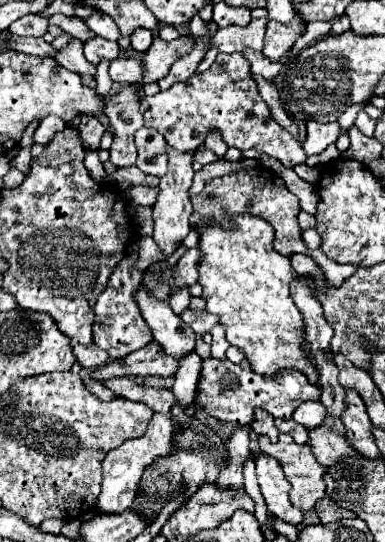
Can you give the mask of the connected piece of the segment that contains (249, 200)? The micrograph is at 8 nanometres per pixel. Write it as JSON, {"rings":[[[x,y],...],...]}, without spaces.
{"rings":[[[255,166],[255,168],[241,168],[239,172],[215,178],[205,184],[203,192],[197,196],[191,196],[193,202],[193,214],[191,214],[191,224],[199,226],[203,224],[205,218],[213,218],[217,222],[227,224],[231,216],[235,214],[253,214],[263,220],[267,220],[275,228],[275,250],[281,252],[283,256],[291,256],[295,252],[309,252],[301,240],[301,228],[297,222],[299,214],[299,200],[293,196],[283,180],[269,168],[265,166]]]}

